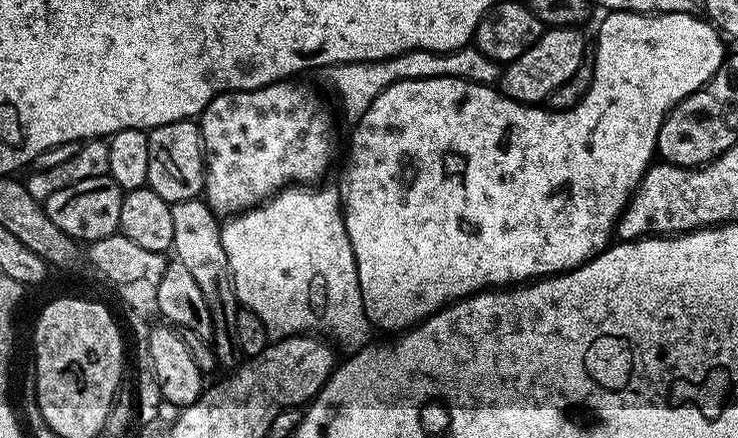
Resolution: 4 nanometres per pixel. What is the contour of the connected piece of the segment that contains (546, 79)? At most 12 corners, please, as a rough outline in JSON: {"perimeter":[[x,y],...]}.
{"perimeter":[[579,27],[548,28],[503,65],[500,91],[539,105],[586,59]]}

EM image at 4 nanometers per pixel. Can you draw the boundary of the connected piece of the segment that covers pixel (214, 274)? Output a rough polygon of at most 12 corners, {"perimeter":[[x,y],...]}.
{"perimeter":[[207,200],[172,205],[171,251],[202,289],[216,363],[242,363],[222,224]]}

